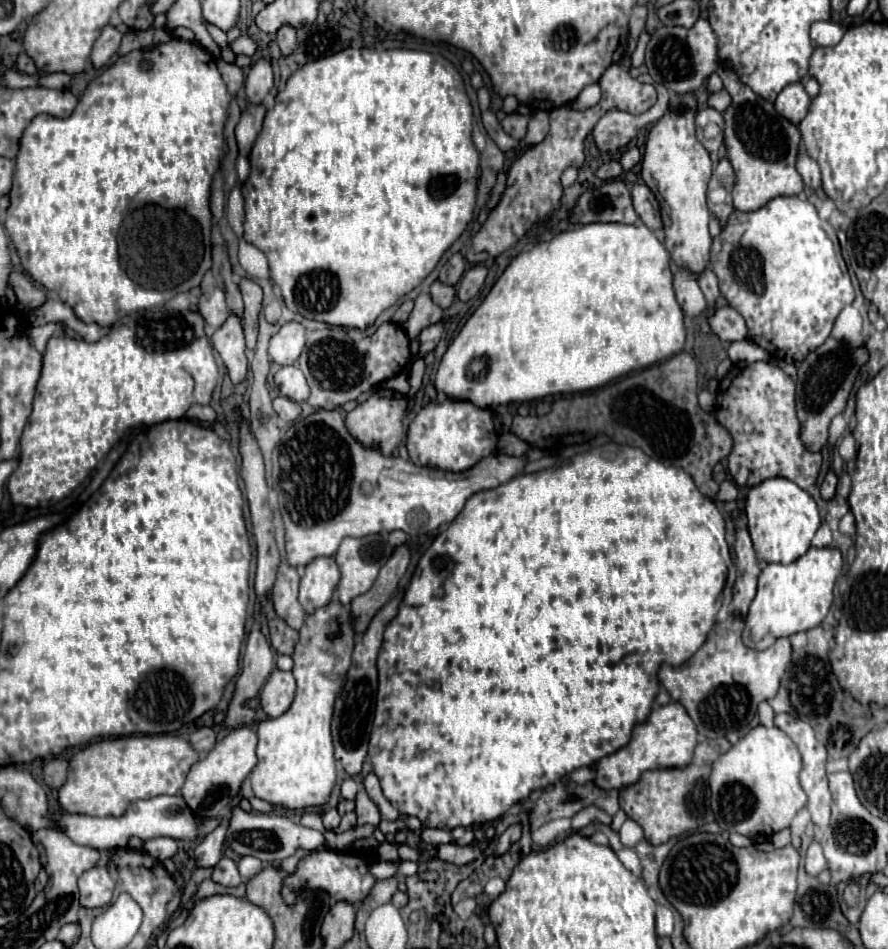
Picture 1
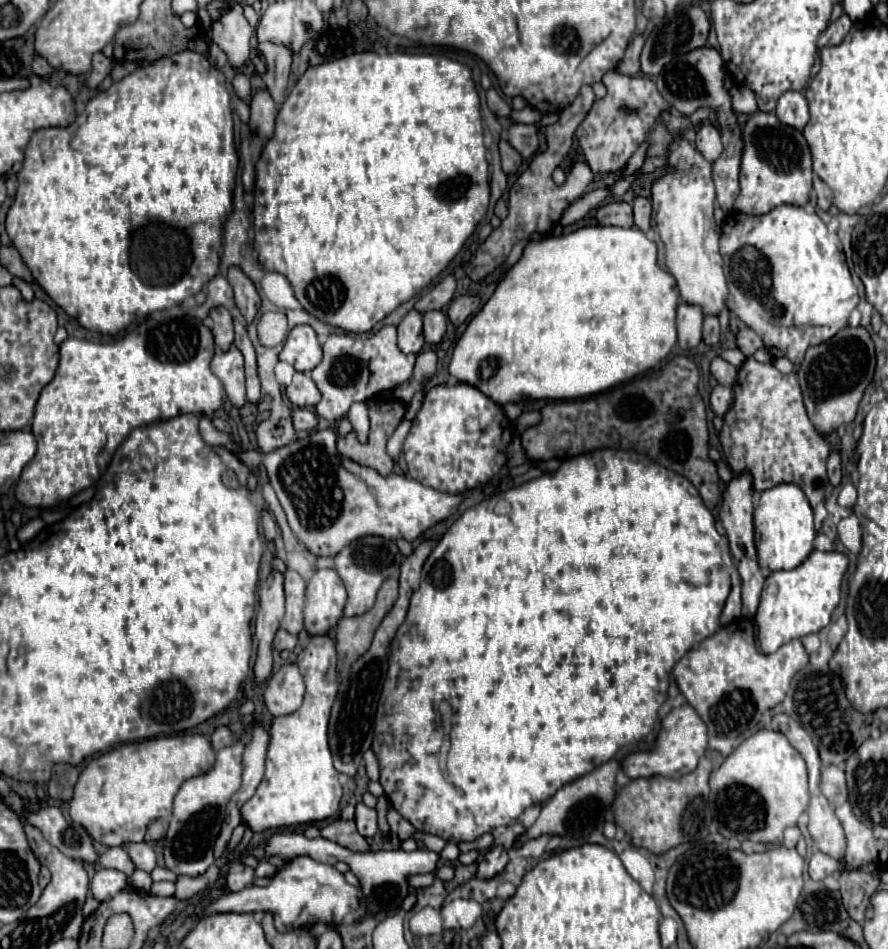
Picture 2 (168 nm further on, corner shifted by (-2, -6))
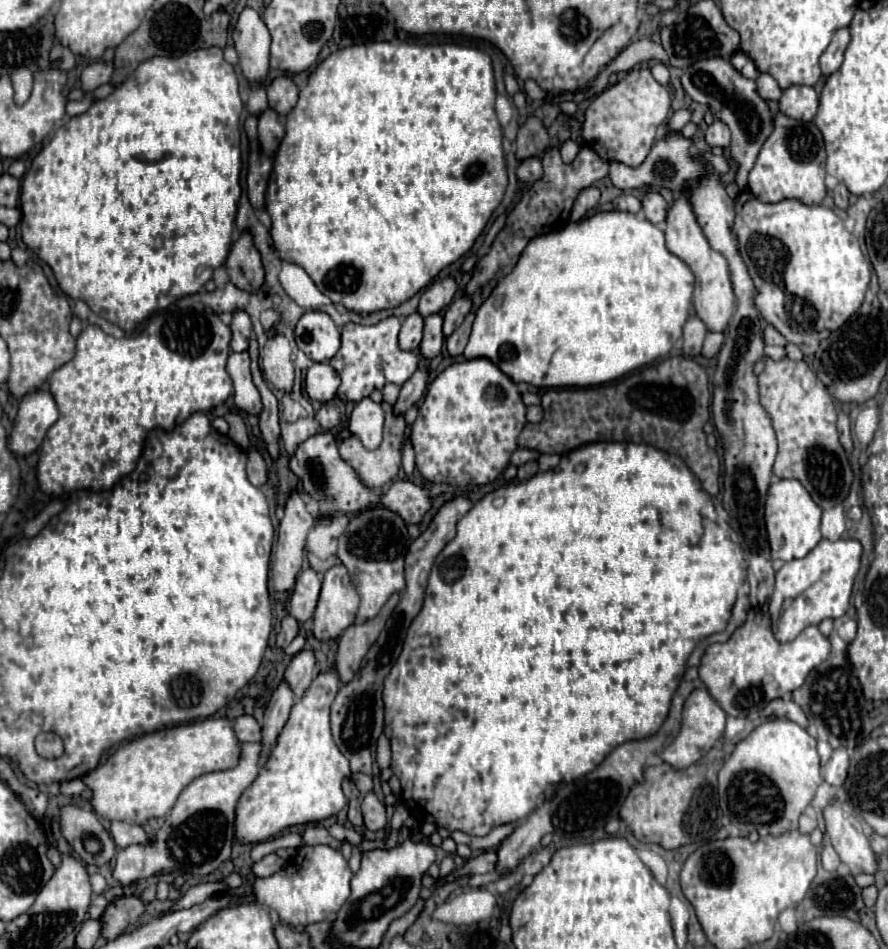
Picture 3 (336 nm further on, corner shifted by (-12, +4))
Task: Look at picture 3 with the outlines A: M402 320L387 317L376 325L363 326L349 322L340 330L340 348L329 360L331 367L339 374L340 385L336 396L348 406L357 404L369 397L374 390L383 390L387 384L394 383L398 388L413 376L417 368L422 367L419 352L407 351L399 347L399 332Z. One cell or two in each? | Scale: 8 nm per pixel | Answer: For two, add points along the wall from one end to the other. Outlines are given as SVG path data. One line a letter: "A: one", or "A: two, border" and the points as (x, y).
A: one

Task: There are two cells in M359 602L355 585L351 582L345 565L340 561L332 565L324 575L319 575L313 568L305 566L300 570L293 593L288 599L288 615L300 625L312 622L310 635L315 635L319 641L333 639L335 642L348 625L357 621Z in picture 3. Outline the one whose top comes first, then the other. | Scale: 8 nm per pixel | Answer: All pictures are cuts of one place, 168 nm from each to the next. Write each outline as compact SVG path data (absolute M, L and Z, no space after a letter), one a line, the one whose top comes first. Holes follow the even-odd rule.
M337 561L321 575L322 587L311 623L310 635L319 641L337 641L348 625L356 622L360 602L345 565Z
M305 566L300 570L293 593L288 599L288 615L300 625L313 622L321 587L321 575L313 568Z

